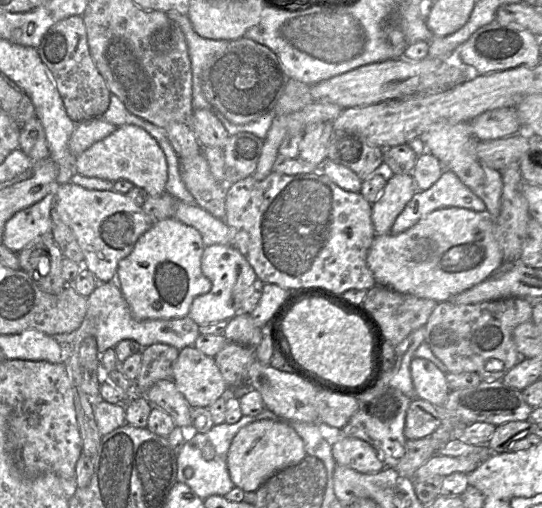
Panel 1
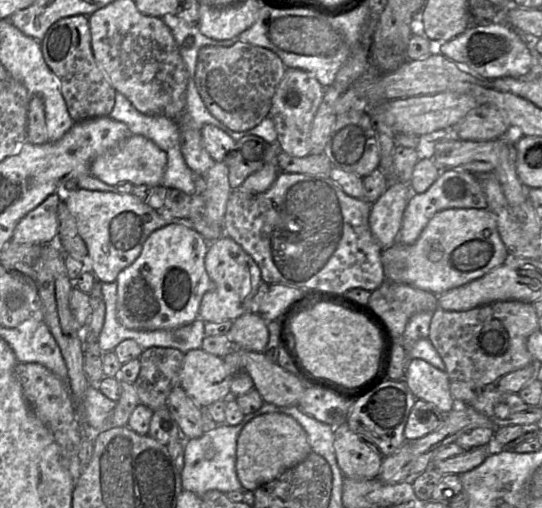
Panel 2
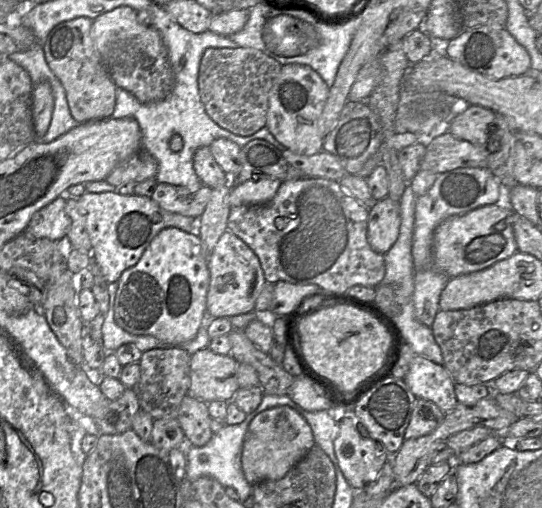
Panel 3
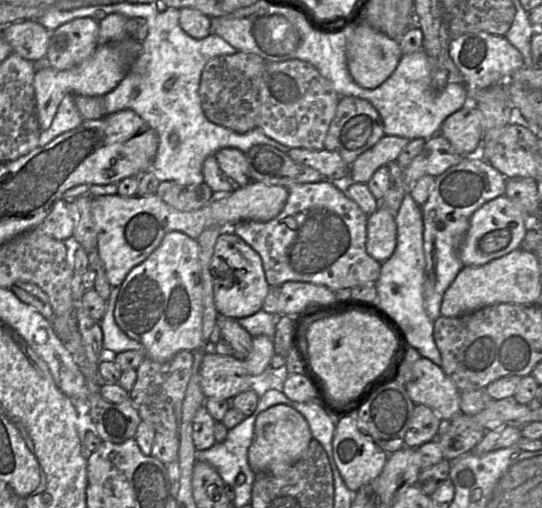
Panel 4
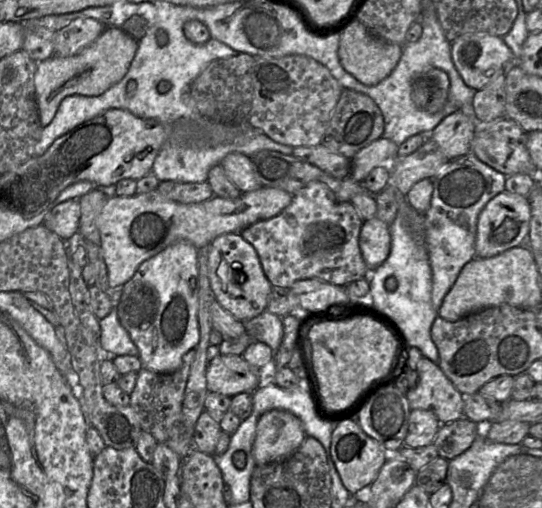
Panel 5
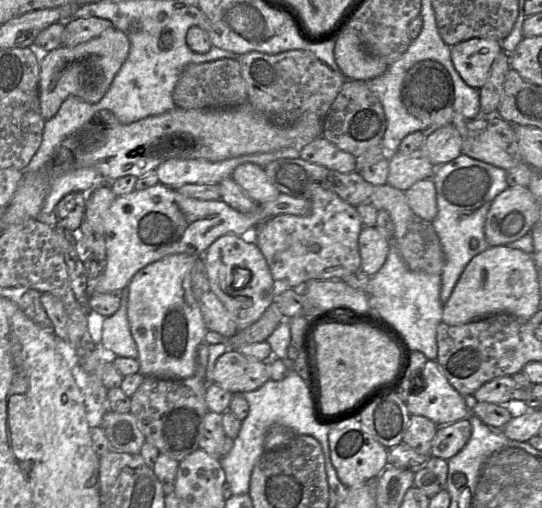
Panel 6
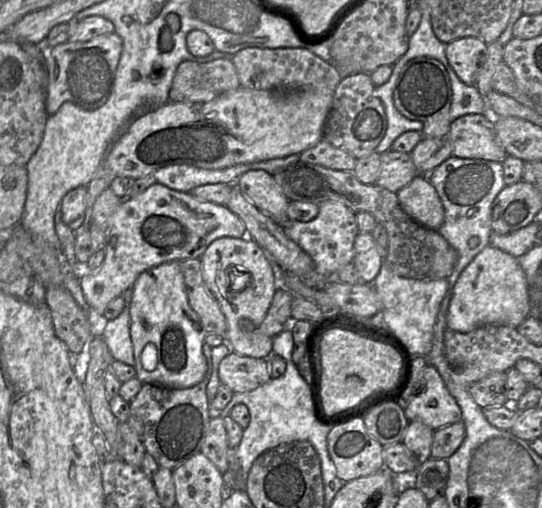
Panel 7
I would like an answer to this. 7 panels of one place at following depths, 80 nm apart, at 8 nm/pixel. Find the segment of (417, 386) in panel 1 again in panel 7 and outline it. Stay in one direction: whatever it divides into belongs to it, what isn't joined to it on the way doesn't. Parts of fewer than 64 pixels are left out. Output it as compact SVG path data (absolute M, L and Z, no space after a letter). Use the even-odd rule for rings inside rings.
M428 364L423 369L423 389L412 397L404 410L407 419L420 421L434 431L462 420L462 412L454 397L448 391L437 369Z

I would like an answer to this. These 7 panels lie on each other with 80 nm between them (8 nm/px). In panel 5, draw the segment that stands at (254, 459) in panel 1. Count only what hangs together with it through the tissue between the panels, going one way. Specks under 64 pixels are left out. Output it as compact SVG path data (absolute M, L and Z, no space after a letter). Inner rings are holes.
M270 410L257 422L252 454L257 465L282 461L291 456L306 438L301 420L285 410Z

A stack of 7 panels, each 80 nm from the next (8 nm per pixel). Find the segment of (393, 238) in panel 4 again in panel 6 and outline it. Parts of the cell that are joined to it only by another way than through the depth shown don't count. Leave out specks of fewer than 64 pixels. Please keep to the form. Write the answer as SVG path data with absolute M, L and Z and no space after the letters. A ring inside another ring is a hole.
M363 226L358 238L361 271L369 277L375 275L385 263L391 241L375 226Z

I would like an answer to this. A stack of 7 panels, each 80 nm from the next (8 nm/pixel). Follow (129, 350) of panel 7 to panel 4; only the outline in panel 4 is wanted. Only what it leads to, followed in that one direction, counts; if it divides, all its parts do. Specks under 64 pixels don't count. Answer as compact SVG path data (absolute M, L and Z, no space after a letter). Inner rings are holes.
M112 287L106 303L106 313L100 320L103 332L103 348L120 353L127 350L135 350L141 355L146 355L145 347L138 341L131 339L118 326L114 318L114 309L120 287Z

